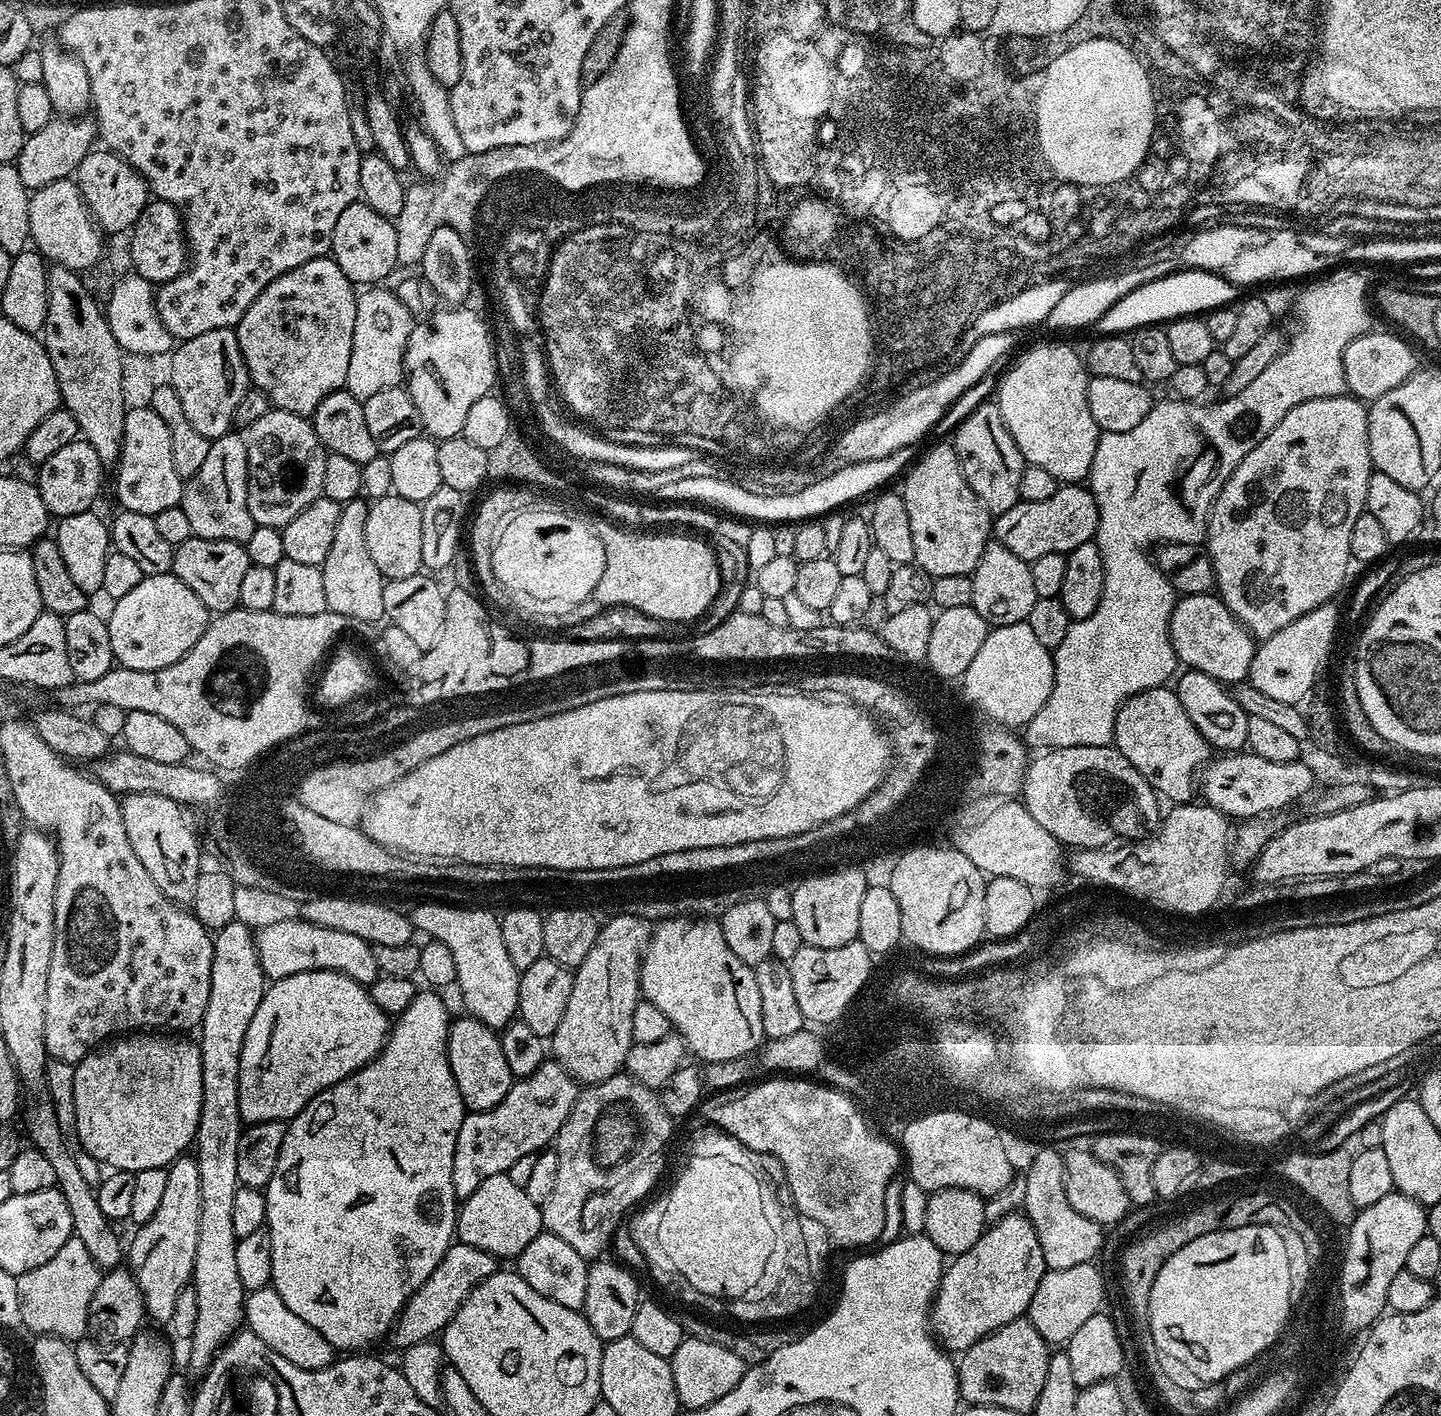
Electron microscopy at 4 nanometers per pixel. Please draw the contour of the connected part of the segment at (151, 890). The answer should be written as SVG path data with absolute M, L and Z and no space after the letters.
M65 757L58 760L2 760L2 768L8 771L8 780L12 783L12 792L16 795L14 804L20 808L20 813L25 821L30 822L36 816L36 812L60 812L60 825L54 831L55 839L58 841L58 851L60 853L60 873L58 874L58 890L56 891L56 913L54 914L54 950L50 954L50 974L46 978L46 1030L44 1031L44 1041L46 1042L46 1050L49 1057L53 1061L61 1060L64 1064L75 1066L81 1060L87 1058L92 1053L93 1048L101 1047L109 1038L115 1037L117 1034L135 1034L141 1030L180 1030L176 1028L192 1028L195 1029L199 1025L201 1018L206 1014L206 1002L210 1002L210 976L214 966L214 939L213 933L204 927L202 922L198 922L198 918L192 915L187 907L174 903L170 898L166 898L166 894L162 894L162 890L158 890L158 886L154 886L154 878L150 878L150 874L146 874L146 866L142 866L142 862L138 862L138 854L134 854L134 849L130 847L130 838L126 838L126 826L122 826L122 810L120 809L120 800L117 793L110 791L106 786L102 786L91 775L79 772L79 767L73 766L66 762Z

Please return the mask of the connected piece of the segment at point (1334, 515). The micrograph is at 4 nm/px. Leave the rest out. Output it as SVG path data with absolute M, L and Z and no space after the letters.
M1351 394L1319 396L1294 406L1294 410L1290 410L1286 418L1282 418L1282 422L1278 422L1278 426L1274 426L1274 430L1270 430L1270 434L1266 434L1266 438L1262 438L1262 442L1258 442L1258 446L1254 446L1254 450L1250 450L1246 458L1242 458L1242 462L1238 462L1238 466L1216 496L1212 511L1208 513L1206 555L1214 566L1215 591L1234 614L1234 618L1238 618L1238 622L1244 625L1253 637L1263 638L1278 634L1278 630L1282 630L1282 626L1290 626L1294 618L1302 618L1302 614L1310 614L1310 610L1329 603L1333 599L1332 595L1343 586L1344 579L1348 576L1348 564L1350 565L1352 560L1350 533L1358 514L1366 511L1366 490L1370 486L1373 471L1368 449L1368 408Z

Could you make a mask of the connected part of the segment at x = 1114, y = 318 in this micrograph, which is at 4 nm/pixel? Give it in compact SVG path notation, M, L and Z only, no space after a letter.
M1180 271L1182 272L1176 272L1173 276L1161 275L1158 280L1143 284L1132 293L1126 294L1101 316L1098 323L1098 328L1101 328L1099 331L1104 334L1131 334L1147 324L1159 325L1161 322L1179 320L1181 316L1207 314L1213 308L1231 305L1237 299L1237 285L1224 277L1208 271Z

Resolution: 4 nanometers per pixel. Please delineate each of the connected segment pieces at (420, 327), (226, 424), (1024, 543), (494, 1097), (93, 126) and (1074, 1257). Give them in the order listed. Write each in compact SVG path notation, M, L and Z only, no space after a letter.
M448 306L445 312L436 310L424 321L417 323L408 339L408 349L404 352L406 387L418 406L423 431L431 439L439 442L461 435L466 426L466 414L478 398L493 391L492 383L498 379L496 350L493 333L484 325L484 320L476 312L464 308L468 306Z
M230 328L206 330L206 334L198 334L194 338L177 343L170 359L170 383L182 401L186 418L190 418L190 426L194 426L198 434L206 434L210 441L225 436L233 427L234 410L238 410L242 394L250 387L248 367L244 365L235 331Z
M1068 482L1057 487L1050 498L1042 498L1042 502L1021 500L1010 506L1006 514L995 517L995 543L1006 546L1006 550L1018 554L1018 558L1026 561L1042 558L1042 554L1058 554L1073 552L1078 546L1089 543L1095 537L1096 528L1100 524L1100 515L1096 505L1096 497L1087 487L1076 482Z
M467 1014L461 1020L453 1019L448 1026L448 1061L450 1074L454 1074L454 1082L458 1082L458 1094L462 1094L462 1102L468 1112L490 1110L506 1098L512 1089L514 1077L506 1057L502 1054L502 1042L497 1029L486 1026Z
M54 118L46 126L42 126L42 130L31 133L25 139L22 150L18 154L18 158L14 161L18 170L18 178L23 182L24 187L29 190L35 190L42 186L50 186L50 182L58 182L59 180L67 180L73 175L78 166L78 162L82 162L82 158L86 158L88 152L93 151L94 145L98 140L98 127L95 119L92 118Z
M1041 1146L1038 1150L1038 1156L1034 1158L1034 1162L1029 1166L1028 1170L1023 1173L1024 1178L1024 1208L1022 1207L1023 1215L1027 1216L1030 1223L1034 1226L1034 1234L1038 1234L1038 1246L1042 1246L1042 1258L1044 1259L1045 1269L1053 1268L1054 1270L1066 1270L1070 1266L1082 1266L1083 1264L1093 1263L1097 1258L1096 1255L1101 1255L1106 1239L1105 1229L1098 1222L1090 1222L1090 1218L1085 1218L1083 1214L1078 1214L1078 1210L1074 1210L1074 1206L1070 1206L1070 1202L1066 1199L1066 1186L1064 1185L1064 1158L1058 1151L1055 1152L1052 1148Z

